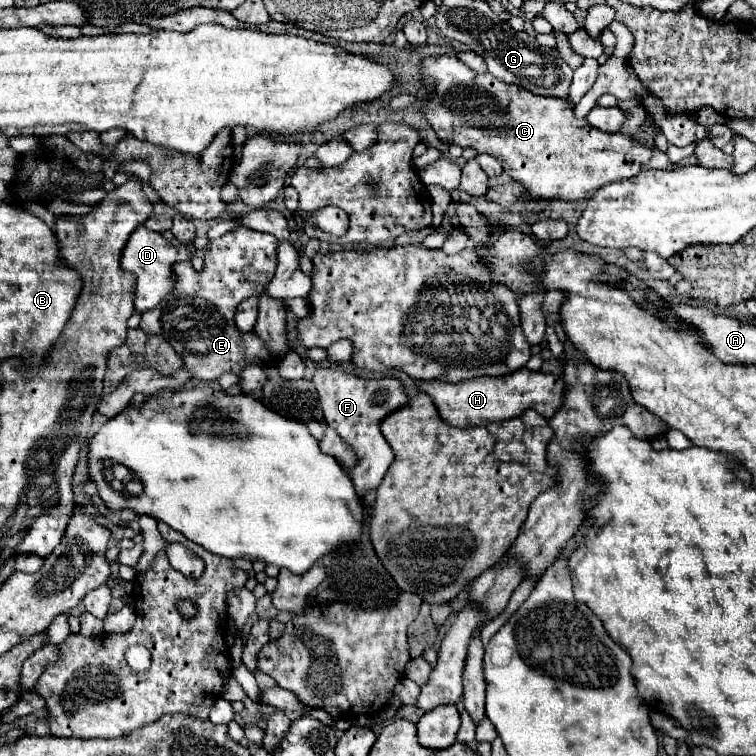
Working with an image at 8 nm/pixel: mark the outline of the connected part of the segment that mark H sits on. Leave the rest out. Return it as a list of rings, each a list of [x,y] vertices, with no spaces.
[[[521,368],[517,372],[511,372],[499,378],[463,380],[459,384],[431,380],[431,382],[419,382],[417,386],[421,392],[433,398],[433,404],[439,416],[449,426],[455,426],[455,428],[469,428],[469,426],[481,426],[487,422],[509,420],[509,418],[521,416],[525,410],[531,410],[531,408],[549,420],[555,414],[555,408],[559,408],[559,396],[563,396],[563,384],[559,384],[557,376],[531,372],[527,368]]]

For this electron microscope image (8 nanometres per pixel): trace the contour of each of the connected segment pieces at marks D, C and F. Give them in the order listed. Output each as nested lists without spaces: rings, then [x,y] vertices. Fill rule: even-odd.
[[[139,226],[133,230],[121,254],[121,268],[135,276],[135,284],[137,284],[135,310],[147,312],[147,308],[155,308],[155,304],[159,304],[159,300],[171,292],[171,288],[175,286],[175,280],[173,280],[175,260],[177,260],[175,246],[169,240],[165,240],[159,232],[151,232],[145,226]]]
[[[427,56],[421,60],[419,70],[421,82],[431,88],[429,100],[421,112],[435,130],[437,138],[445,144],[459,144],[461,148],[475,148],[479,154],[485,152],[495,156],[503,164],[503,170],[513,180],[523,182],[529,194],[535,198],[581,202],[587,194],[599,190],[603,184],[633,178],[643,170],[667,170],[673,166],[667,154],[659,152],[657,148],[643,148],[641,144],[635,144],[631,136],[597,132],[597,128],[591,128],[585,118],[575,118],[573,108],[565,100],[537,96],[521,86],[497,80],[489,72],[477,74],[455,56]]]
[[[325,366],[315,368],[313,382],[319,394],[321,410],[323,410],[327,424],[335,428],[341,440],[349,444],[357,456],[357,466],[349,470],[349,476],[353,480],[355,492],[359,496],[365,496],[369,490],[375,490],[381,484],[387,468],[393,462],[391,446],[383,438],[379,424],[383,416],[407,404],[407,394],[403,392],[401,382],[397,378],[365,380],[365,378],[357,378],[353,374],[345,374],[340,370],[336,371],[335,368]]]

